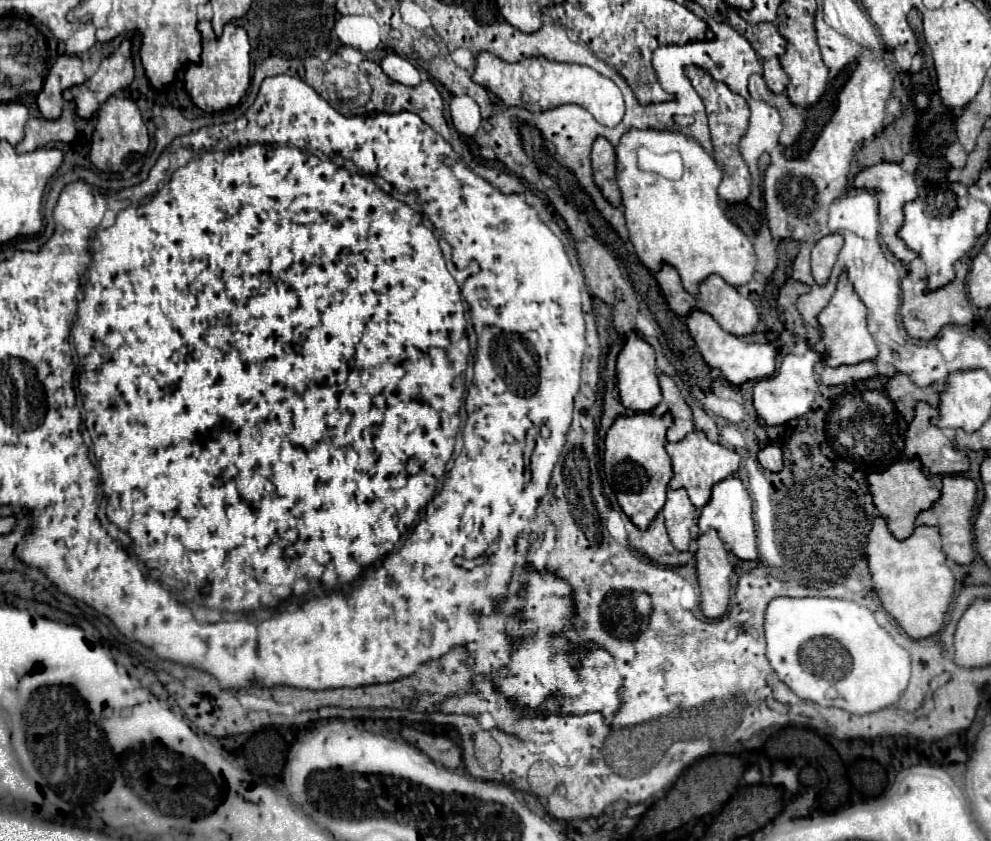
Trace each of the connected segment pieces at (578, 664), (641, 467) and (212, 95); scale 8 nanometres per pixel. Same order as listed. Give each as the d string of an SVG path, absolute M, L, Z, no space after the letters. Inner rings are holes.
M532 573L528 581L526 593L528 605L524 607L520 617L514 617L508 623L508 633L526 637L518 645L512 661L506 669L498 671L498 687L504 697L516 701L516 705L526 709L540 709L542 703L552 697L560 695L564 705L562 713L580 715L588 711L602 711L604 715L616 713L620 707L620 687L622 675L614 665L614 659L608 651L596 649L590 645L590 653L584 657L576 653L566 653L568 643L562 637L562 631L570 627L574 621L574 605L572 605L572 589L566 581L560 581L556 575L540 575ZM528 635L536 635L530 639Z
M636 413L618 417L604 439L604 473L614 489L622 511L638 529L648 529L656 513L666 503L666 489L672 473L672 461L664 449L666 429L672 425L672 415L656 417L652 413Z
M200 21L202 55L200 63L188 63L184 71L184 87L190 99L206 113L216 113L236 105L250 85L250 43L244 27L228 23L220 37L214 35L210 21Z

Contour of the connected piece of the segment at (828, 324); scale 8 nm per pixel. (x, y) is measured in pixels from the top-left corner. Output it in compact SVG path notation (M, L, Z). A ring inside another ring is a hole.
M846 273L840 275L840 279L836 283L836 293L832 295L830 303L820 311L818 321L820 321L820 329L824 333L824 347L828 353L824 365L830 365L830 367L854 365L854 363L870 361L876 357L876 353L878 353L876 343L866 329L866 307L854 293L854 287Z

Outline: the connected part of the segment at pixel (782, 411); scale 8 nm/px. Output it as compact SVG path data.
M806 351L804 355L788 353L782 359L780 369L766 379L756 381L754 385L754 409L766 421L766 425L784 425L790 419L802 417L810 411L814 397L816 397L816 377L814 377L814 363L820 361L820 355L814 351Z

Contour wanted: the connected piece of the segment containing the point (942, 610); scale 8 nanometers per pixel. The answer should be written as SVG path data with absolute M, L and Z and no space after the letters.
M876 517L868 535L866 557L874 589L884 609L898 621L898 625L912 639L924 639L938 633L944 623L944 615L948 611L956 583L952 569L946 565L946 555L940 545L938 529L918 525L908 539L898 541L888 531L884 519Z

